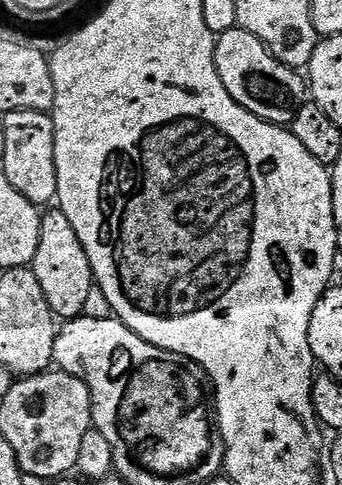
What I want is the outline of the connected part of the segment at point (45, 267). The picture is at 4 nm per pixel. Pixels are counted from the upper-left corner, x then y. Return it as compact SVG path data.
M58 207L48 208L40 216L39 222L41 235L37 243L37 255L29 268L37 275L37 283L41 283L41 291L45 291L45 299L56 318L82 317L85 298L93 288L89 255L85 255L85 247L81 247L81 239L77 239L73 223L65 219L65 215Z

